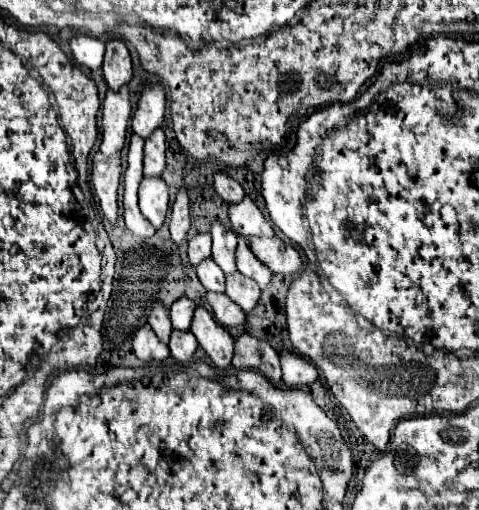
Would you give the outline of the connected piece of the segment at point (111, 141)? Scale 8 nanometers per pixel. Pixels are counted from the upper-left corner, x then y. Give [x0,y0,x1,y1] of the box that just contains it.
[99,86,131,156]

